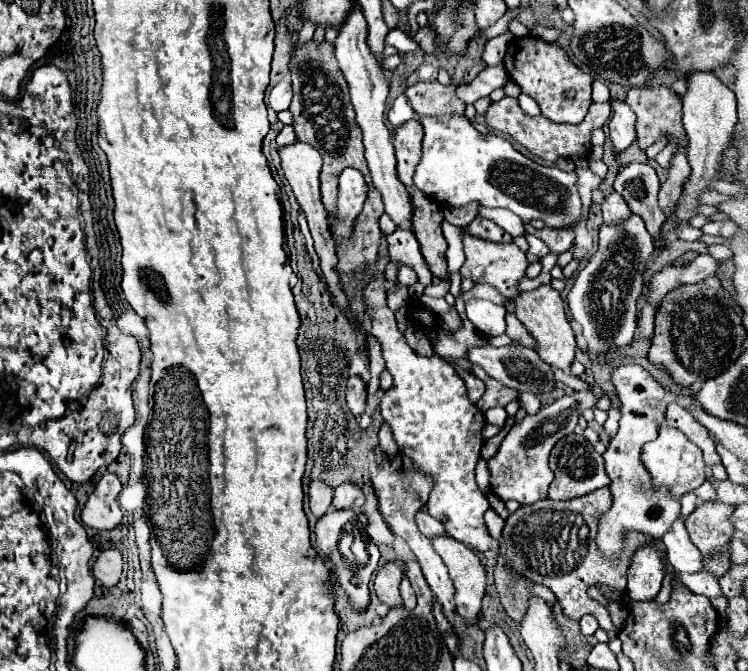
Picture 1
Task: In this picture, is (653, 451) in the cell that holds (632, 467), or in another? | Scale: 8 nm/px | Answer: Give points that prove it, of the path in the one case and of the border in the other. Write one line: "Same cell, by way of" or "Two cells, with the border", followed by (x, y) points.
Two cells, with the border (659, 433), (657, 438), (653, 439), (653, 442), (645, 443), (644, 449), (641, 451), (641, 461), (652, 477)

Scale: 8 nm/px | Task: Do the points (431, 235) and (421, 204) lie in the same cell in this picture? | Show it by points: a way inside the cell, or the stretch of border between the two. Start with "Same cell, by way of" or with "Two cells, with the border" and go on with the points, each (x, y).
Same cell, by way of (426, 219)

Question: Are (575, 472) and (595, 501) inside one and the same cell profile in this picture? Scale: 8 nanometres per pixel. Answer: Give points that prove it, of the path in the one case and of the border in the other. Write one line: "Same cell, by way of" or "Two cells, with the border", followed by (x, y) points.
Two cells, with the border (548, 497), (552, 500), (566, 501), (584, 496), (584, 494), (589, 494), (600, 488), (609, 487)

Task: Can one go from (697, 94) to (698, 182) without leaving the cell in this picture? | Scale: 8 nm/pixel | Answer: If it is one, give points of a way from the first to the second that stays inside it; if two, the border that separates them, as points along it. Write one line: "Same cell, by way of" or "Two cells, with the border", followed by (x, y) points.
Same cell, by way of (701, 138)

